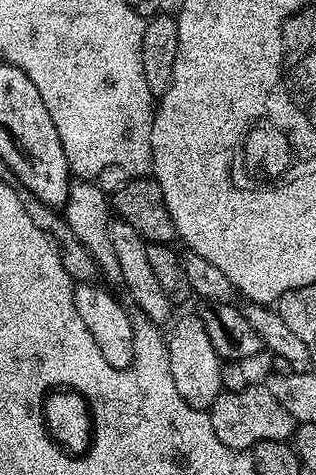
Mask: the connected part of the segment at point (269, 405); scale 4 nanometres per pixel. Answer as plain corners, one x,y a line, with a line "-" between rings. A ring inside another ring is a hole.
250,383
243,391
227,393
222,391
207,410
211,419
211,427
215,427
215,435
228,449
252,450
253,446
267,439
289,441
295,433
293,416
271,395
264,384

